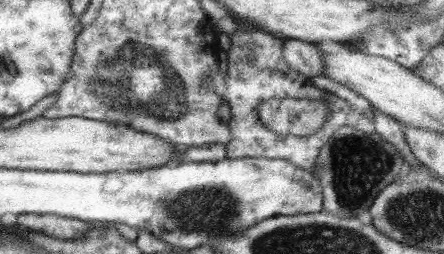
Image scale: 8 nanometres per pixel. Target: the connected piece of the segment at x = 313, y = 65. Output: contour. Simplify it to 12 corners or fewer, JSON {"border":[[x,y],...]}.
{"border":[[289,39],[283,60],[289,68],[320,80],[324,51],[317,43]]}

